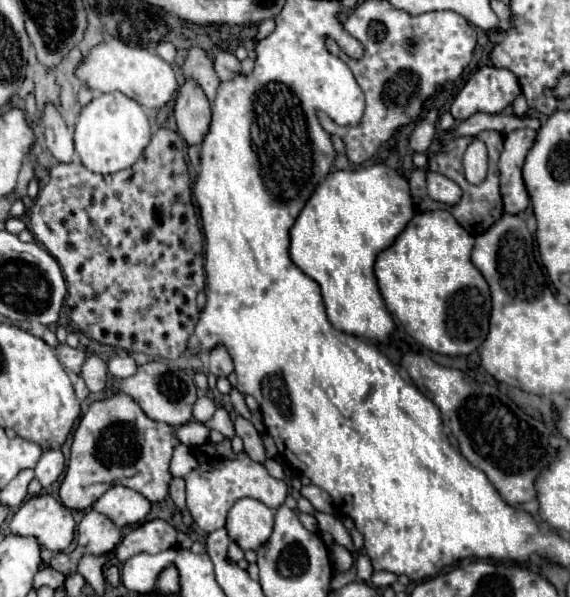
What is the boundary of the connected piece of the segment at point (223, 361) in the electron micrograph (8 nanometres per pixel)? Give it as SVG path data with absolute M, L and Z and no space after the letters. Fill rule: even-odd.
M216 346L214 350L210 350L210 366L208 366L210 374L214 374L216 378L228 378L232 370L234 370L234 364L224 346Z

